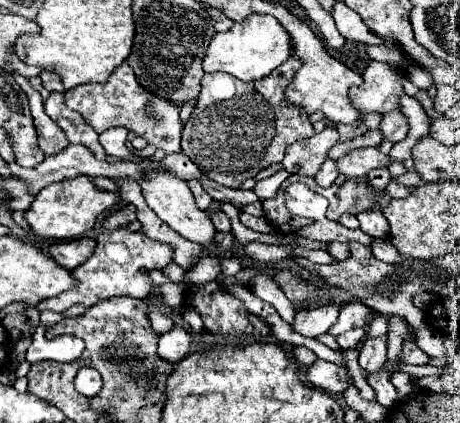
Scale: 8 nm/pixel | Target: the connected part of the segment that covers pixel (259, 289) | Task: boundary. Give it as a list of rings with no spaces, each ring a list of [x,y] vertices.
[[[259,273],[250,281],[249,287],[257,297],[272,305],[285,322],[294,322],[296,310],[271,278]]]

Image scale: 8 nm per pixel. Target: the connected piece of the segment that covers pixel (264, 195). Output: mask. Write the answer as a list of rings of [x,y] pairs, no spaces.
[[[285,169],[283,171],[277,171],[275,175],[271,175],[271,177],[263,179],[263,181],[257,181],[257,185],[255,185],[253,191],[259,195],[259,199],[269,199],[269,197],[273,197],[279,191],[281,183],[287,177],[289,177],[289,173],[285,173]]]

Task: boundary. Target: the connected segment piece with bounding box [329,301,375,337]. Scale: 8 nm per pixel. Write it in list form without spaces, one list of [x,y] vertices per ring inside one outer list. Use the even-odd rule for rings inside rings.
[[[347,303],[343,309],[341,309],[341,315],[339,315],[339,319],[337,319],[337,323],[333,325],[333,329],[329,331],[331,335],[341,335],[343,331],[347,331],[347,329],[353,329],[353,327],[365,327],[365,323],[369,323],[371,321],[371,317],[373,317],[373,309],[371,307],[367,307],[367,305],[363,305],[363,303]]]

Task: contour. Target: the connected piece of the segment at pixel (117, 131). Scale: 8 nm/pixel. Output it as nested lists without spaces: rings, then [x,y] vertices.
[[[124,127],[111,128],[99,135],[99,142],[108,155],[137,161],[130,149],[122,148],[127,141],[127,132]]]

